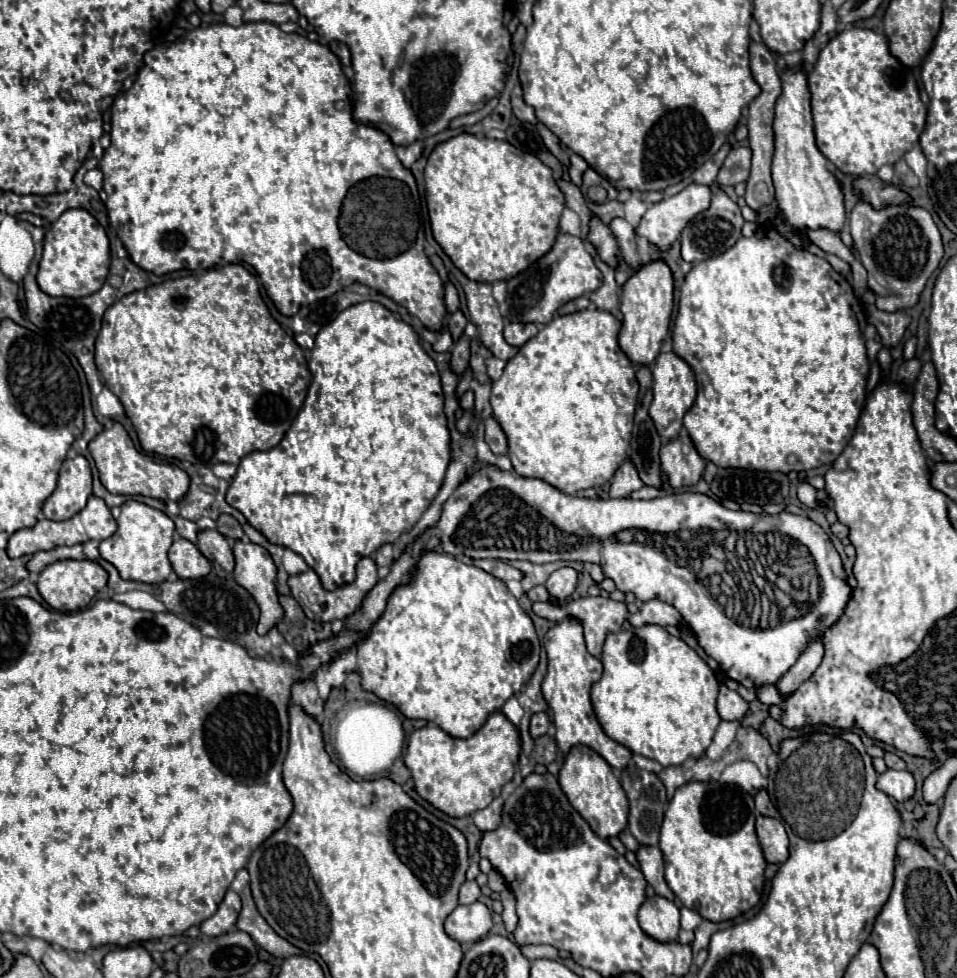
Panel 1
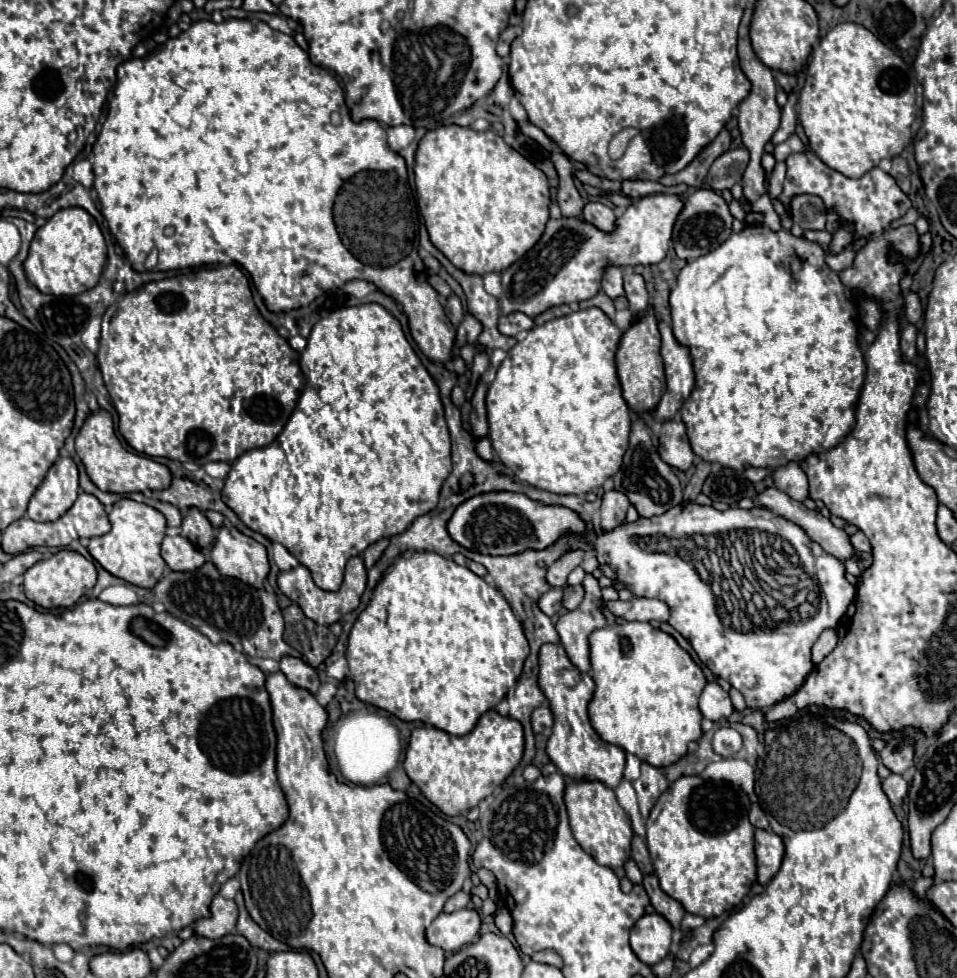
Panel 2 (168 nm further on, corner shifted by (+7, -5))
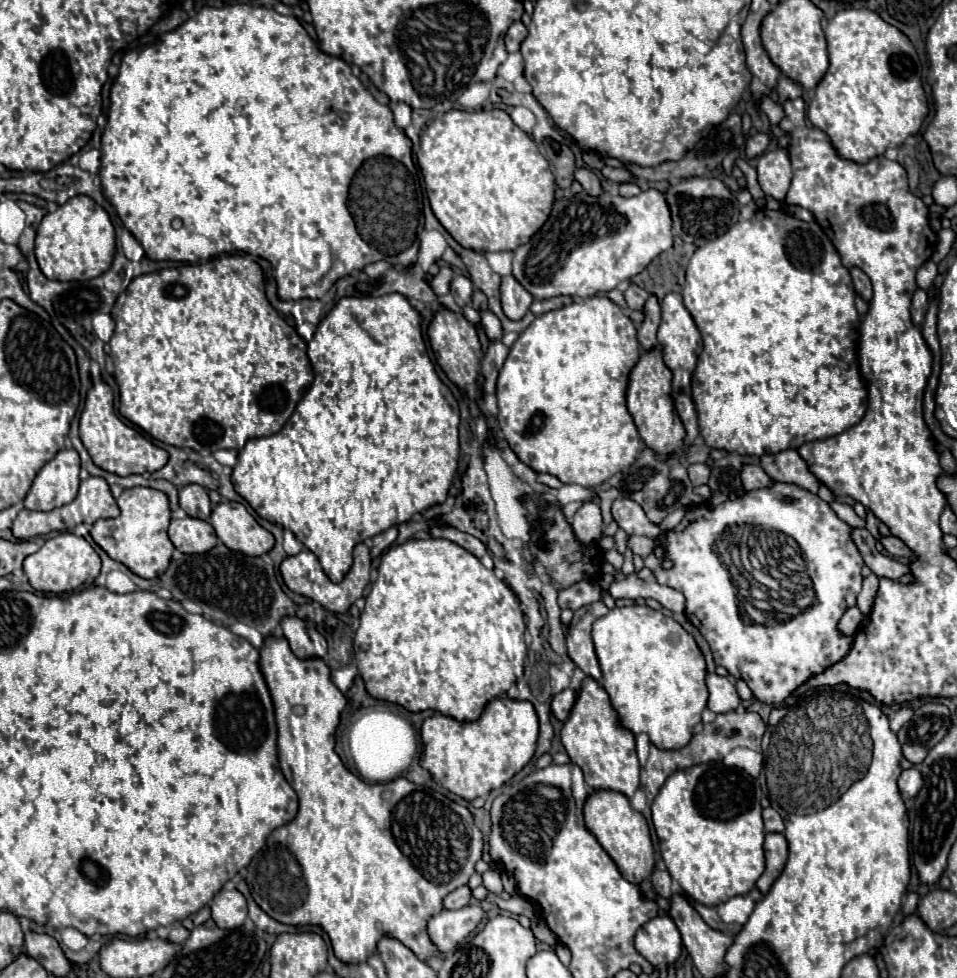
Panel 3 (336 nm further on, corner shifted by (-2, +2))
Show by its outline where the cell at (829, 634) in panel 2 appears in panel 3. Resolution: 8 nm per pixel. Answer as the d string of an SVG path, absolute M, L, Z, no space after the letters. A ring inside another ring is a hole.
M856 606L848 608L838 622L838 632L842 632L842 636L852 636L856 632L860 620L862 620L862 612Z

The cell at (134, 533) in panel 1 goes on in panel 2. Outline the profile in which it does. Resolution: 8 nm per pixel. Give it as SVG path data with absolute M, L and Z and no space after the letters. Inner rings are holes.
M119 499L113 505L109 521L111 521L109 533L89 539L87 549L89 549L91 557L103 569L113 573L115 577L125 579L131 585L145 587L145 589L155 587L157 579L161 577L161 573L165 569L165 561L159 553L161 541L165 537L165 527L167 527L163 513L159 513L157 509L153 509L145 503L137 503L133 499Z

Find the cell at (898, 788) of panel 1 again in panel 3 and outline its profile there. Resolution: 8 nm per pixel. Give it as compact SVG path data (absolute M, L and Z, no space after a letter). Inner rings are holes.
M910 768L910 770L902 770L900 778L898 778L898 788L902 792L904 798L914 798L918 794L922 786L922 776L916 768Z

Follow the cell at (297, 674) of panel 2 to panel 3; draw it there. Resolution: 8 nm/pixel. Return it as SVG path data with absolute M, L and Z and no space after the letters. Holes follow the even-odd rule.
M286 618L280 626L294 656L302 660L326 656L326 640L308 622L300 618Z

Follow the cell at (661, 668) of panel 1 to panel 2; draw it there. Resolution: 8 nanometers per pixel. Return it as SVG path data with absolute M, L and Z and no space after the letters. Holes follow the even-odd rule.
M627 621L627 623L621 623L621 625L607 625L603 629L597 629L589 635L589 649L591 649L591 669L593 669L593 681L595 681L595 695L593 695L593 701L589 705L589 717L591 717L591 723L595 727L595 731L599 733L599 737L611 745L619 745L623 747L627 753L633 753L637 755L641 761L645 763L653 763L655 767L669 767L669 763L675 763L677 759L681 759L681 755L687 753L687 745L691 741L697 741L701 737L701 711L699 711L699 695L703 691L703 687L707 685L707 679L701 671L701 667L691 659L691 655L679 647L679 643L663 633L661 629L655 629L651 623L641 623L641 621Z

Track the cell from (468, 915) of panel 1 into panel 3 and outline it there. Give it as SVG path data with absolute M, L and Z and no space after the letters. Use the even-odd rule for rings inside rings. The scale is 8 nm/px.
M468 904L458 910L442 910L428 922L428 934L440 952L448 952L464 942L484 918L480 904Z

